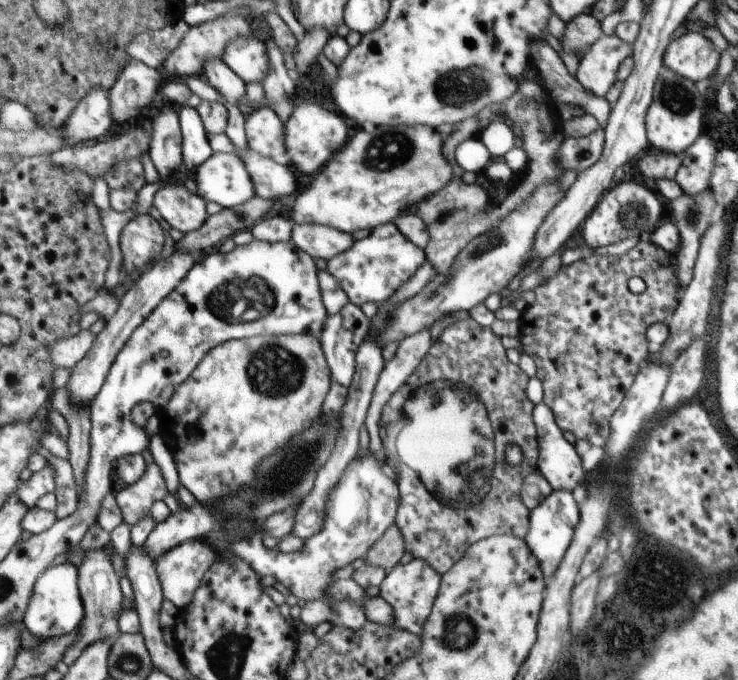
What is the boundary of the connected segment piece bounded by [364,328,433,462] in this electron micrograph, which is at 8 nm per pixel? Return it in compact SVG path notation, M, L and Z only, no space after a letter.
M429 328L417 332L415 335L406 337L399 346L396 356L391 361L386 361L382 372L380 373L377 385L375 386L373 397L367 410L367 417L364 421L368 428L370 443L369 452L379 461L384 462L385 450L379 431L379 420L383 413L384 405L390 400L390 397L408 380L408 377L415 372L416 366L420 364L430 347L433 345L433 338Z

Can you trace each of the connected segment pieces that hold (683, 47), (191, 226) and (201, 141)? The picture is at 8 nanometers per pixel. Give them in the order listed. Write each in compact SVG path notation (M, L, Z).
M688 31L668 46L664 66L696 82L714 74L714 70L719 68L720 55L706 36Z
M184 184L160 188L154 204L173 228L185 234L199 231L211 218L208 200L190 192Z
M186 105L179 108L185 136L185 165L188 169L197 171L214 156L215 148L209 138L205 120L202 120L196 107Z

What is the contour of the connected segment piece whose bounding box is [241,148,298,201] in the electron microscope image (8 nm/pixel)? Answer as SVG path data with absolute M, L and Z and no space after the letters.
M250 148L246 156L241 156L257 184L258 196L275 201L291 196L298 190L295 168L287 160L277 160Z

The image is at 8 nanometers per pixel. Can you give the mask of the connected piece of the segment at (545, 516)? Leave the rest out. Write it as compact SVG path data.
M553 490L549 497L530 510L530 530L524 540L527 541L528 548L539 561L539 567L544 571L544 576L555 574L556 570L562 566L580 522L578 506L576 506L574 496L570 494L570 491Z

